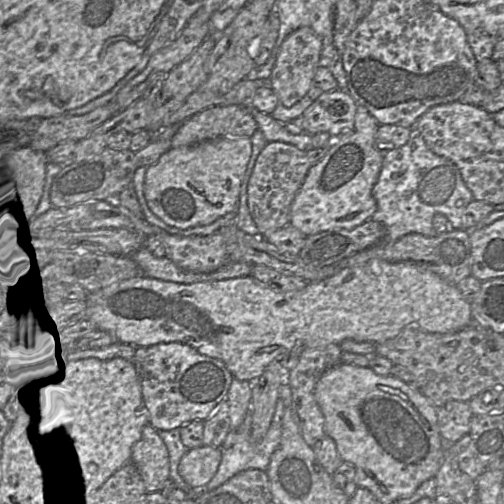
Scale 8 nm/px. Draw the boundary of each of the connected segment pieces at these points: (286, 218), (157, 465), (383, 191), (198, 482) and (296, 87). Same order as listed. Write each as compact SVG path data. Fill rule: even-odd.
M331 138L323 147L301 150L280 142L267 142L260 152L248 183L248 207L250 215L264 238L274 231L290 225L292 202L301 188L309 169L320 161L333 146Z
M150 424L144 426L130 457L143 479L146 493L160 491L170 477L168 450L157 431Z
M417 131L403 146L382 152L382 168L372 191L377 209L371 220L383 224L386 236L377 245L393 244L410 233L438 236L432 223L435 214L447 217L450 231L464 230L465 209L474 198L451 160L431 151Z
M201 445L182 456L178 472L193 491L202 491L214 477L221 461L221 448Z
M308 26L294 30L283 40L268 79L269 85L281 104L291 107L307 94L312 86L315 71L320 64L321 51L320 37Z

